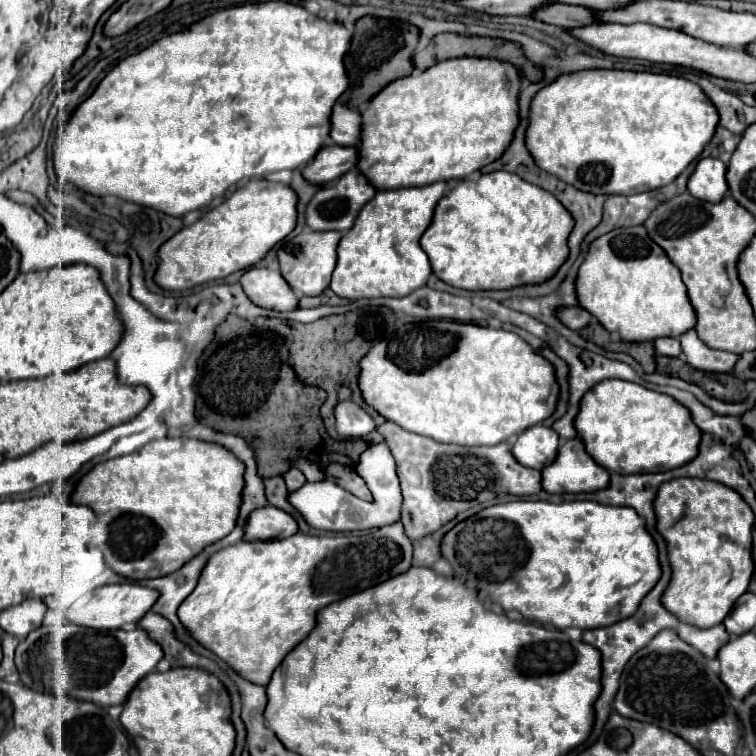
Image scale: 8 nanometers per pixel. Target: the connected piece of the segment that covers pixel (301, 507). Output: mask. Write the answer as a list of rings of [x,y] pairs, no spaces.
[[[385,443],[379,445],[369,445],[361,453],[361,477],[365,479],[369,491],[373,493],[373,503],[361,501],[337,483],[323,479],[317,483],[305,483],[301,489],[293,491],[287,495],[287,501],[293,505],[295,511],[303,515],[307,525],[313,529],[323,529],[323,531],[335,531],[335,533],[345,533],[345,531],[357,531],[357,529],[371,529],[371,527],[383,527],[389,523],[399,521],[401,513],[401,489],[399,489],[399,477],[395,471],[395,459]]]

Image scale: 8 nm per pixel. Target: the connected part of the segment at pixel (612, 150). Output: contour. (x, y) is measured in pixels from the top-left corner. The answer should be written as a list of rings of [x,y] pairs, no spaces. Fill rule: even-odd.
[[[589,69],[563,73],[535,93],[525,147],[541,169],[567,185],[593,195],[629,195],[671,183],[701,155],[717,123],[719,115],[713,103],[683,77]]]

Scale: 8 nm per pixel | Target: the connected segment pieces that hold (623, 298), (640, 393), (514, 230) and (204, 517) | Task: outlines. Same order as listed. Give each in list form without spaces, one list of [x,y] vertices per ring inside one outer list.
[[[643,225],[613,229],[607,235],[597,237],[585,255],[575,279],[577,301],[587,309],[609,333],[617,333],[623,341],[653,341],[657,337],[679,337],[695,325],[695,311],[689,303],[687,289],[681,281],[681,273],[665,251],[647,235]]]
[[[605,379],[583,395],[575,429],[585,441],[589,455],[599,465],[605,465],[605,469],[621,475],[681,467],[699,453],[701,443],[701,433],[681,403],[669,395],[621,379]]]
[[[493,171],[477,179],[461,179],[453,183],[437,203],[433,221],[419,243],[431,261],[433,273],[441,281],[469,291],[511,289],[549,279],[569,255],[565,237],[569,237],[571,229],[573,217],[569,217],[569,211],[549,191],[523,181],[513,173]]]
[[[165,437],[147,443],[135,453],[95,465],[77,483],[71,495],[71,503],[93,509],[99,525],[107,531],[109,551],[105,553],[105,563],[111,571],[135,581],[153,579],[177,571],[205,545],[219,541],[235,527],[243,491],[243,473],[245,465],[217,443],[185,437]]]

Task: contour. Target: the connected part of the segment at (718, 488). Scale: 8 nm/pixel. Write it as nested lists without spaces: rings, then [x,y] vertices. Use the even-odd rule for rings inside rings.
[[[685,477],[659,485],[653,511],[657,517],[657,531],[663,535],[667,543],[667,557],[671,565],[671,579],[661,595],[663,607],[669,613],[673,613],[679,621],[689,623],[693,627],[705,629],[719,625],[737,601],[737,597],[747,591],[753,573],[751,531],[755,515],[751,507],[733,489],[727,489],[717,481]]]

